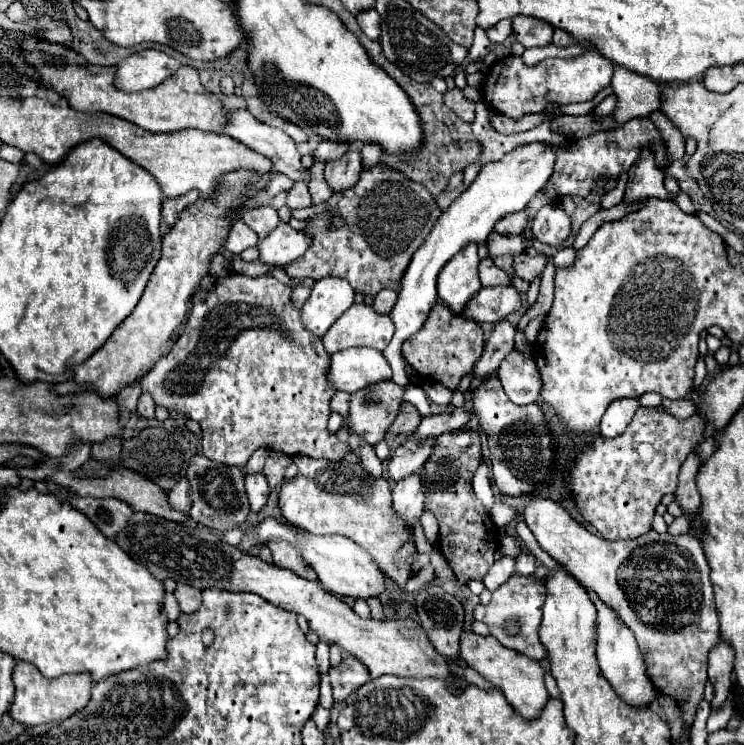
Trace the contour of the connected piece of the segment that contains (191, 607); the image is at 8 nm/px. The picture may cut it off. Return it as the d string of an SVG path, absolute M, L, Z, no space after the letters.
M179 584L177 590L175 590L175 598L181 606L181 612L185 612L185 614L193 614L201 606L201 590L195 588L195 586Z

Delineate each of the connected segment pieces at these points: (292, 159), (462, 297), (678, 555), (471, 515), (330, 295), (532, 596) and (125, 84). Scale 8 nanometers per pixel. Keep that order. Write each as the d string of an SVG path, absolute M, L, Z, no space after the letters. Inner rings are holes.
M239 110L239 112L231 112L231 118L225 126L225 134L229 134L231 138L243 142L245 146L249 146L251 150L263 154L265 158L269 158L273 162L273 168L277 168L277 172L289 176L293 182L309 182L309 170L303 168L301 164L301 154L295 148L295 142L279 128L271 128L267 124L261 124L259 120L255 120L251 116L249 110Z
M469 244L461 254L455 254L439 274L437 294L455 314L461 314L465 304L481 290L477 266L477 244Z
M539 494L527 500L527 506L521 514L525 518L525 524L533 532L537 544L551 558L563 564L573 574L573 578L577 578L585 588L595 590L601 602L611 606L619 620L635 634L651 682L661 694L677 702L681 710L683 728L689 728L693 724L697 706L703 700L703 686L707 682L707 654L719 642L719 618L715 608L713 586L709 580L709 564L703 554L701 542L693 534L671 536L659 534L655 530L635 540L605 540L577 524L559 504Z
M455 430L441 434L431 458L423 466L425 478L425 508L439 520L439 550L449 562L455 578L461 584L469 580L483 580L497 550L497 528L471 488L471 478L481 460L481 438L477 430Z
M341 278L317 280L301 310L301 322L313 334L323 336L335 320L355 302L355 290Z
M511 576L503 586L499 586L495 592L493 592L493 598L487 606L475 606L475 620L481 620L489 626L491 630L491 636L495 636L503 646L507 648L513 648L533 660L543 660L547 658L547 650L545 646L539 642L539 636L537 636L537 630L539 630L539 622L541 622L541 606L545 602L545 584L541 584L535 576ZM515 618L521 626L519 634L517 636L497 636L499 632L503 632L503 626L507 620Z
M141 50L121 62L117 62L117 86L125 92L139 92L161 84L165 78L175 74L179 64L175 58L167 56L161 50Z

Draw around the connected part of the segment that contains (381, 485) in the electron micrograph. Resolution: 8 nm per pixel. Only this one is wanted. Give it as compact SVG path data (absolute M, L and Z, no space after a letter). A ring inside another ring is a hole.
M297 456L295 460L299 472L293 480L283 482L279 494L283 516L291 524L309 530L311 534L341 534L351 538L369 554L373 554L389 578L403 588L405 582L417 574L413 568L417 556L413 554L405 562L397 560L397 550L413 538L413 530L407 522L401 522L401 518L393 514L389 480L383 476L375 478L359 464L345 460L329 462L305 456ZM315 480L319 480L319 484Z

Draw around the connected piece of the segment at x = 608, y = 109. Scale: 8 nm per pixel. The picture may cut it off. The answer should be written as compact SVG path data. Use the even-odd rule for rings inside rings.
M615 94L607 96L607 98L605 98L597 108L595 108L595 116L607 116L607 114L611 114L611 112L613 112L613 108L615 108L615 104L617 104Z

